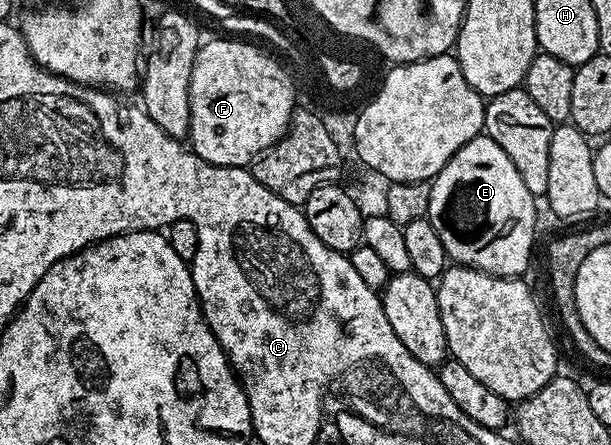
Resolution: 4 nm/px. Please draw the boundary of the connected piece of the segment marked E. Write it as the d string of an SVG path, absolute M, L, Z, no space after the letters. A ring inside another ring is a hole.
M483 134L476 136L462 150L446 162L446 166L431 181L430 206L428 219L438 230L438 238L442 238L442 246L446 246L446 254L453 265L462 268L476 268L479 272L489 272L492 276L510 276L520 278L525 275L528 263L532 260L532 243L536 240L536 204L537 197L526 190L518 170L514 170L514 162L506 158L506 150L498 146L498 142Z

